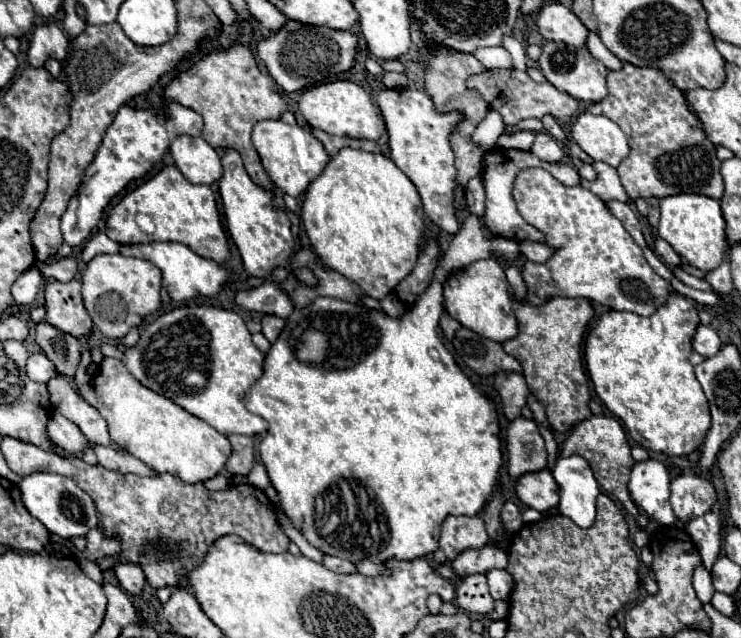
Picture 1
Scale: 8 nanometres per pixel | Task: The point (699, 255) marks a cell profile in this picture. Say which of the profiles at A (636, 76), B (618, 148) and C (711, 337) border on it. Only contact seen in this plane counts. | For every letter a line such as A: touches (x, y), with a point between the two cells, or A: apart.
A: touches (693, 193)
B: apart
C: apart

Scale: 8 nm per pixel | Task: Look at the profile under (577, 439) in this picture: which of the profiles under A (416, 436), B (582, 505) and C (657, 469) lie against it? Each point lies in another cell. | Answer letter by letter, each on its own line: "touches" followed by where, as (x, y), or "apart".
A: apart
B: touches (588, 464)
C: touches (629, 490)

